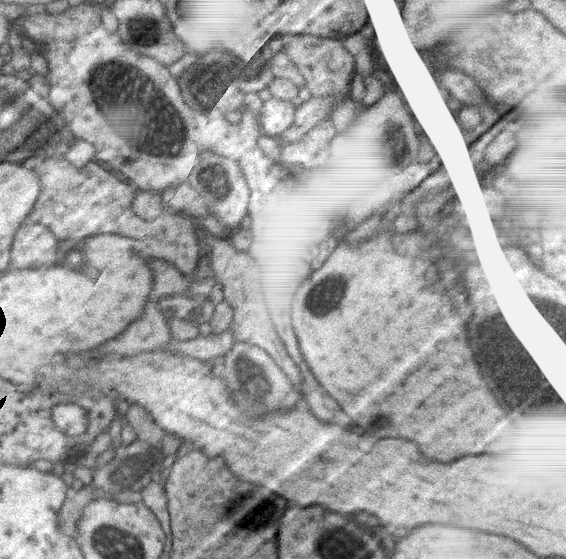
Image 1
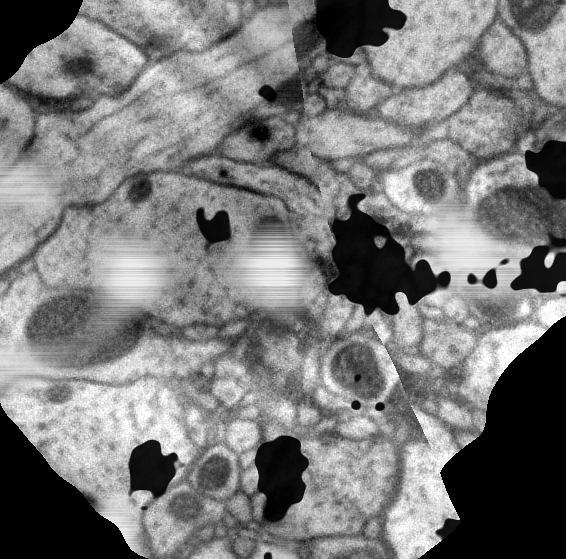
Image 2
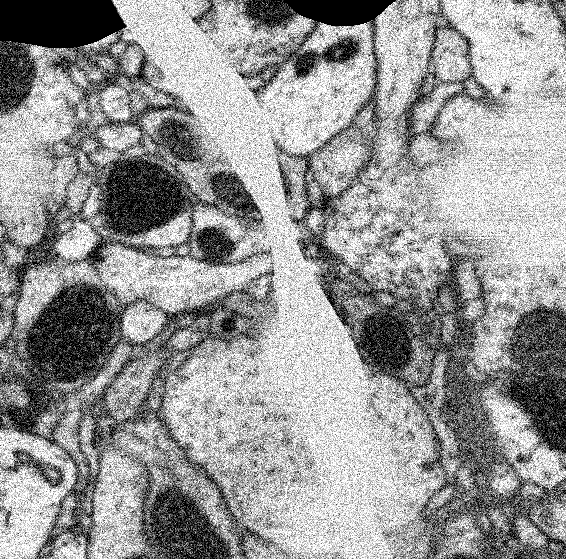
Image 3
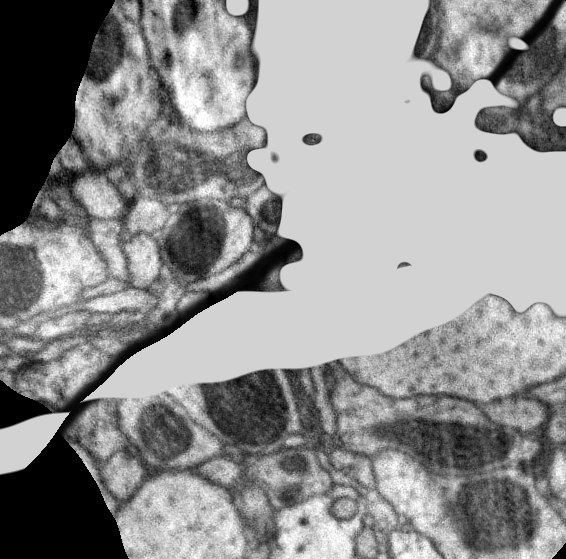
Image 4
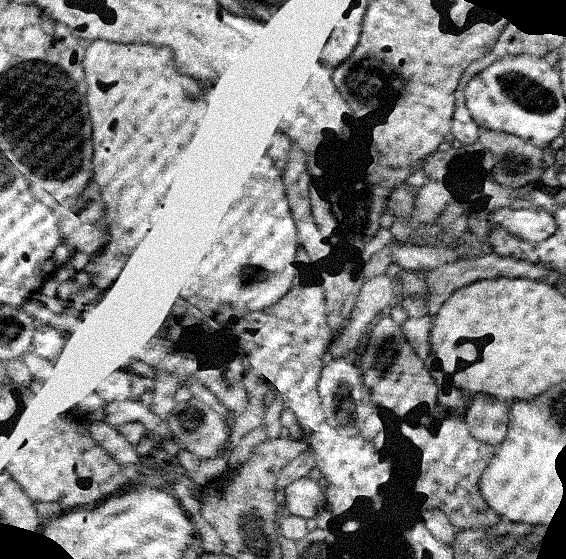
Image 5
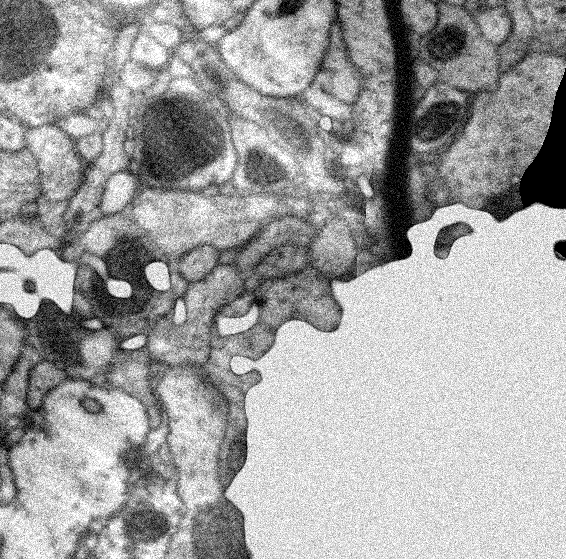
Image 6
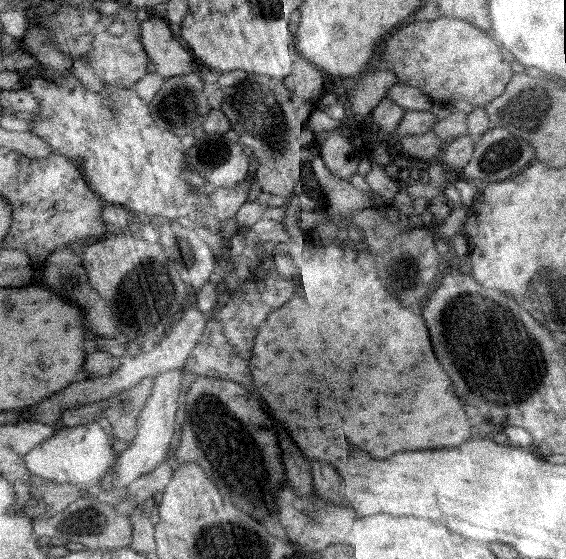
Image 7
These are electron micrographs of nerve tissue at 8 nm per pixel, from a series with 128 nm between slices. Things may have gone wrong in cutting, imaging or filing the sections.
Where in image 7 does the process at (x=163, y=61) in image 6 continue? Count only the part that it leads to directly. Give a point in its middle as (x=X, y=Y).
(x=165, y=49)

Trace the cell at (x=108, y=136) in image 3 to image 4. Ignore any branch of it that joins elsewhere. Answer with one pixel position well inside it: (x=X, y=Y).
(x=147, y=215)

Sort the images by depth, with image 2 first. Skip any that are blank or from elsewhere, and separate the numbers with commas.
2, 1, 5, 7, 4, 3, 6

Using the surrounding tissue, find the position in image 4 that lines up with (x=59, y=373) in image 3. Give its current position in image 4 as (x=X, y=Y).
(x=268, y=433)

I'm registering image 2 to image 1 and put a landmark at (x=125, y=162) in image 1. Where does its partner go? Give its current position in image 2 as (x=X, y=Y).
(x=502, y=169)

